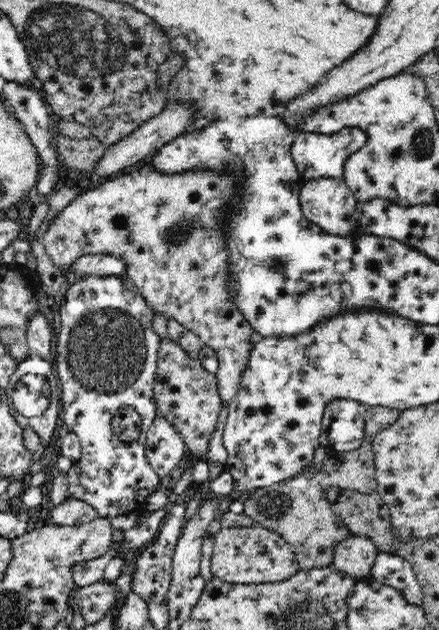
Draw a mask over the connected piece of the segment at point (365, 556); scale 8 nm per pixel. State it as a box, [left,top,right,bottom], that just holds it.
[332,532,378,579]

